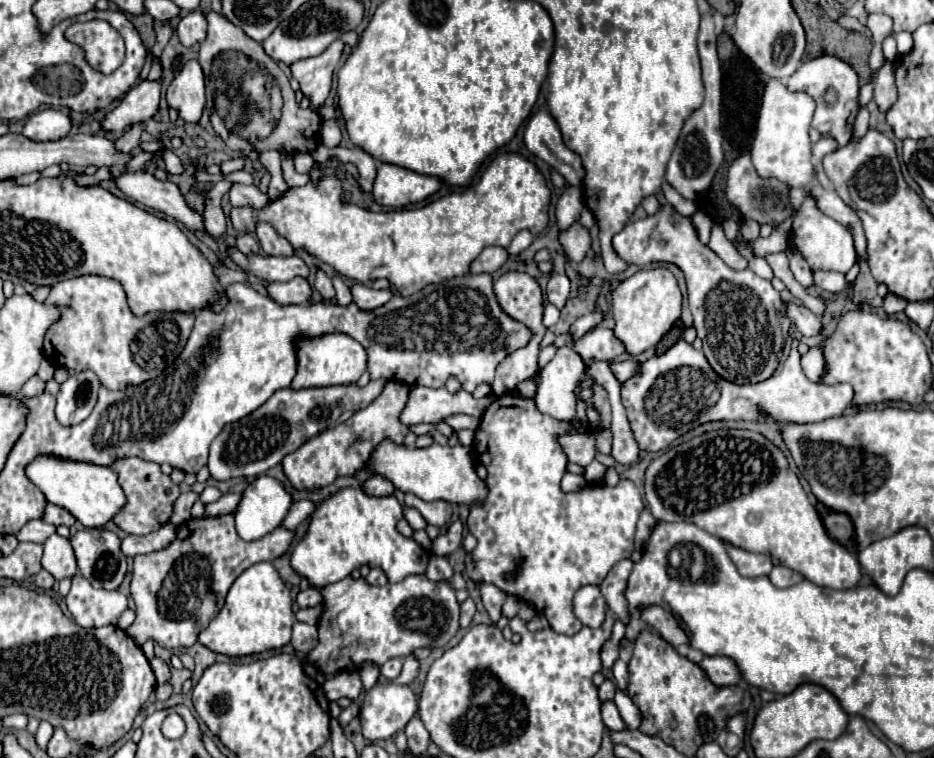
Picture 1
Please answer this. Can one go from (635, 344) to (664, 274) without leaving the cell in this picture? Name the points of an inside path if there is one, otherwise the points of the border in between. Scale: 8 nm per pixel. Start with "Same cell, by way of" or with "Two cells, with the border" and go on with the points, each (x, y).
Same cell, by way of (654, 308)

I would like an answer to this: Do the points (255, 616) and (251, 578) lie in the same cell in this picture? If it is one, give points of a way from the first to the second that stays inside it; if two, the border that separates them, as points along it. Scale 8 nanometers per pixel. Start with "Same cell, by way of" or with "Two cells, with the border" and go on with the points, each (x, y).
Same cell, by way of (249, 595)

